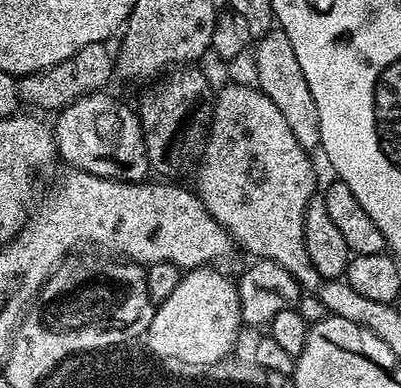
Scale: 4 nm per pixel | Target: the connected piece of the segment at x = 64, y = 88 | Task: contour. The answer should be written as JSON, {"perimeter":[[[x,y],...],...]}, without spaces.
{"perimeter":[[[103,41],[90,43],[90,47],[82,47],[82,51],[78,51],[74,55],[70,55],[70,59],[66,59],[54,67],[46,67],[37,73],[23,74],[16,83],[21,102],[23,102],[25,106],[33,105],[36,109],[45,109],[49,115],[52,115],[57,111],[64,109],[70,103],[74,103],[78,99],[82,99],[86,95],[107,90],[109,88],[108,84],[110,84],[111,81],[114,81],[114,74],[116,71],[114,53],[113,50],[108,50],[108,47],[109,46]]]}

